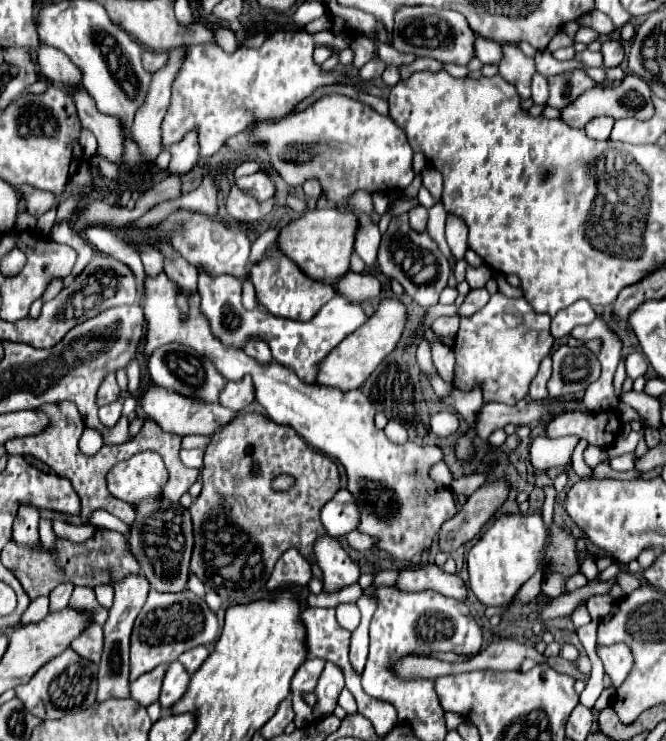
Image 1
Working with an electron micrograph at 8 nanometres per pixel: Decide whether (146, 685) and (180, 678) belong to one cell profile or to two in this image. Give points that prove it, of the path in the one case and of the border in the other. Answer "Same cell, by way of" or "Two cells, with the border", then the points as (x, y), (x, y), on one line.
Two cells, with the border (159, 702), (162, 683), (165, 677), (165, 672), (168, 668), (168, 664)

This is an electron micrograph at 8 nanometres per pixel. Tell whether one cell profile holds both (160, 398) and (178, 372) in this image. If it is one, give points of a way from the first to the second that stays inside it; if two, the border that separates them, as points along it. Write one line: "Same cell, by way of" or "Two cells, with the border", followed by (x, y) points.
Two cells, with the border (154, 384), (161, 385), (170, 391), (175, 391), (177, 394), (182, 394), (189, 398), (204, 400), (208, 403), (219, 403)

